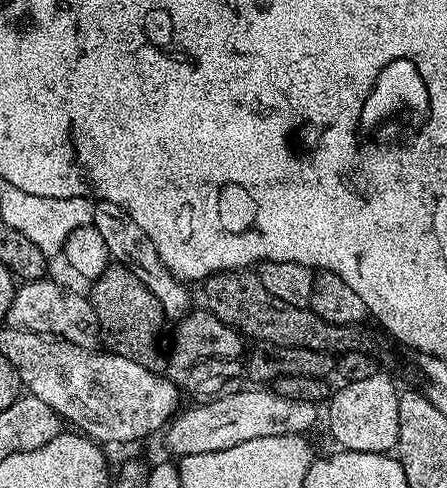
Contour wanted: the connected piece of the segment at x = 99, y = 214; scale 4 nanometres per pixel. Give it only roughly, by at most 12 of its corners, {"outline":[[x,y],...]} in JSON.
{"outline":[[95,204],[91,224],[112,261],[161,302],[168,321],[192,311],[190,287],[124,208]]}

